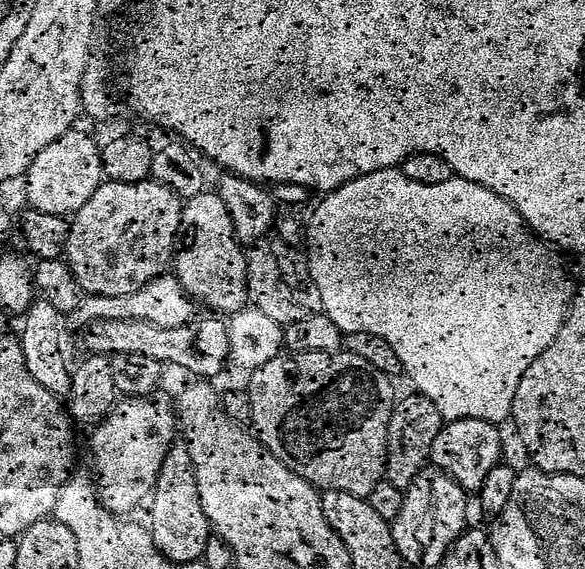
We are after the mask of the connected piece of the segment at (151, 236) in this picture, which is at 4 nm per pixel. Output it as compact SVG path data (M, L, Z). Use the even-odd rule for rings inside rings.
M150 177L136 183L104 181L70 216L62 258L88 295L120 297L133 293L168 270L177 247L182 212L181 200Z

